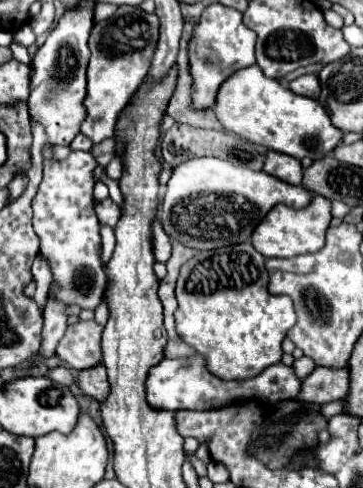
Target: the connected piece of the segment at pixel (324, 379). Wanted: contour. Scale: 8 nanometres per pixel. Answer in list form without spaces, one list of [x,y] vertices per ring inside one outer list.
[[[323,366],[315,368],[305,380],[297,394],[299,402],[307,404],[327,404],[347,396],[347,368],[343,370],[327,370]]]

